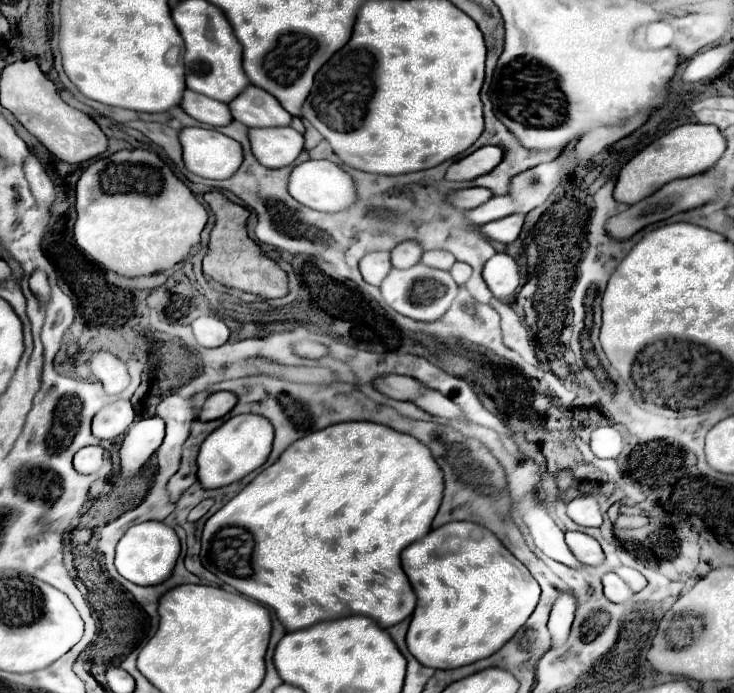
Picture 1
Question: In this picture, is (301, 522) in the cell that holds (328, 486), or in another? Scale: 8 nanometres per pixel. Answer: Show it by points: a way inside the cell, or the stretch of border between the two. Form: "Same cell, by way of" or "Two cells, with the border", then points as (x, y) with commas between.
Same cell, by way of (313, 490), (294, 505), (297, 520)

